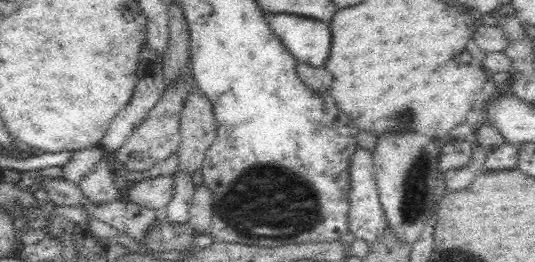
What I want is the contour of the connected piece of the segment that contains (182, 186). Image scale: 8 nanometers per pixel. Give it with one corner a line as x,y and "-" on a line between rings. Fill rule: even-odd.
176,171
175,188
172,200
161,210
161,220
166,220
167,224
186,224
189,222
189,208
192,204
194,194
194,182
188,173

